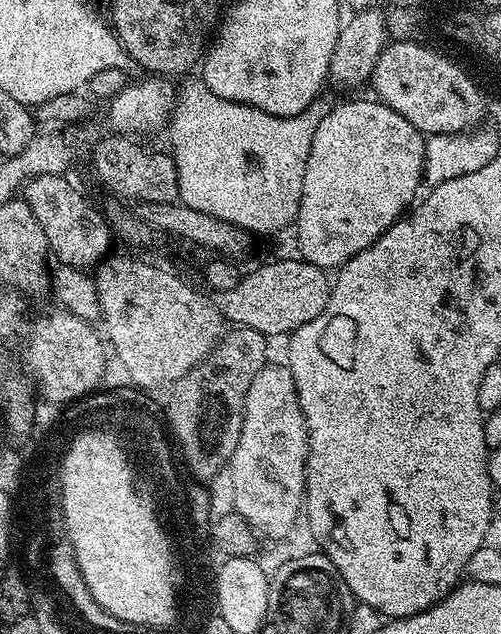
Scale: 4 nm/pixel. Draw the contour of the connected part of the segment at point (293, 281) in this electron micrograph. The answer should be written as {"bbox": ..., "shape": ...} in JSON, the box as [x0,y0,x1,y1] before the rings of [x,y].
{"bbox":[214,259,332,338],"shape":[[[295,259],[276,260],[264,264],[250,274],[245,273],[234,290],[217,293],[214,305],[224,320],[239,327],[258,330],[259,333],[269,338],[275,338],[280,334],[282,336],[289,335],[298,326],[307,325],[313,321],[325,309],[325,304],[329,301],[332,284],[329,275],[323,269],[303,259]]]}

